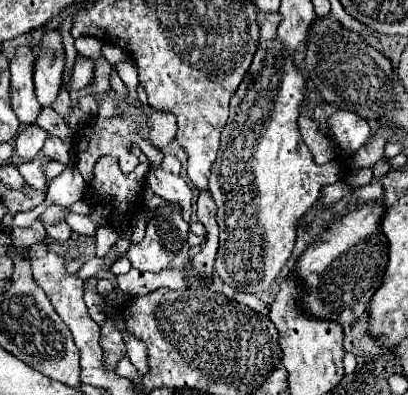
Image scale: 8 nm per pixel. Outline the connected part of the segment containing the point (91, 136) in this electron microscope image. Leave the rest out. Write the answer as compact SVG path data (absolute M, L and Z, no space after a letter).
M113 115L113 117L91 117L85 121L85 125L79 127L79 131L73 137L73 149L75 149L75 167L79 169L79 173L83 175L83 179L89 183L93 179L93 167L97 157L110 155L118 158L121 170L124 173L132 172L138 165L138 158L130 152L131 144L137 144L143 153L149 157L151 161L151 169L159 169L161 161L163 161L163 153L153 147L149 143L147 137L141 135L141 125L131 117L131 115Z

